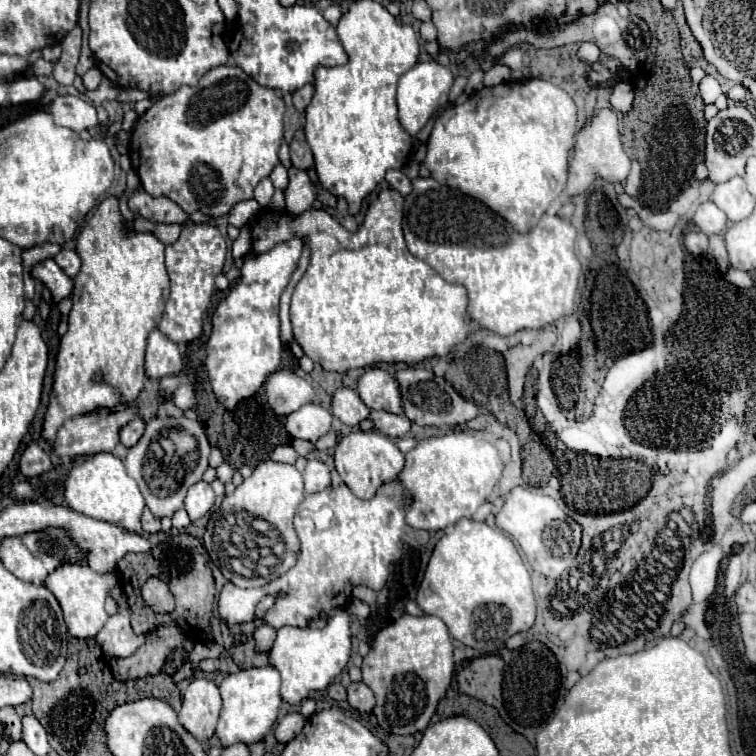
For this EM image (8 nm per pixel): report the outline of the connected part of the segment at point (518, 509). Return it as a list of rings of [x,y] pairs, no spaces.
[[[516,486],[502,506],[502,510],[496,514],[496,526],[510,534],[520,548],[524,550],[530,566],[548,576],[548,578],[560,578],[564,572],[568,572],[574,566],[576,552],[580,548],[580,526],[560,508],[560,504],[546,496],[536,494],[530,488]]]

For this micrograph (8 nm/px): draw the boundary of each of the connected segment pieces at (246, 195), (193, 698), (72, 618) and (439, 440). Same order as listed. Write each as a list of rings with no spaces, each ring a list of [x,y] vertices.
[[[218,66],[218,68],[212,68],[196,86],[182,86],[178,88],[172,96],[164,96],[160,100],[156,100],[144,116],[138,118],[134,130],[132,130],[132,136],[130,136],[130,146],[128,146],[128,156],[132,160],[132,166],[144,186],[144,190],[152,196],[168,196],[170,200],[178,202],[186,212],[194,212],[194,210],[202,210],[210,216],[224,216],[232,210],[232,206],[236,202],[242,202],[242,200],[250,200],[252,198],[252,192],[256,188],[256,184],[270,176],[270,172],[274,170],[274,166],[278,166],[278,150],[280,150],[280,144],[284,140],[284,100],[278,96],[276,90],[272,88],[264,88],[260,84],[256,84],[242,68],[238,66]]]
[[[192,678],[182,700],[180,722],[200,742],[210,740],[216,734],[220,716],[220,692],[218,686],[206,678]]]
[[[62,562],[46,578],[46,588],[56,596],[56,600],[62,606],[68,633],[76,638],[94,638],[106,624],[108,614],[104,610],[104,600],[106,600],[110,588],[114,588],[114,586],[118,586],[118,578],[114,572],[98,574],[98,572],[90,570],[90,566],[86,562]]]
[[[452,432],[420,440],[406,454],[406,466],[398,476],[414,496],[406,522],[422,530],[446,530],[462,518],[470,518],[486,502],[500,480],[500,456],[494,444],[466,432]]]

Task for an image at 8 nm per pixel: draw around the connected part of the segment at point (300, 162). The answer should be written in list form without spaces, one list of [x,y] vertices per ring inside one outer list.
[[[298,130],[294,134],[294,140],[290,144],[290,158],[292,158],[292,164],[300,170],[308,170],[310,166],[314,166],[314,156],[312,156],[308,144],[306,144],[302,130]]]

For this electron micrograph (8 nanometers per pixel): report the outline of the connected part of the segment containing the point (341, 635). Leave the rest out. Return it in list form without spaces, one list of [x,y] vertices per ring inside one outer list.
[[[334,608],[320,614],[326,620],[324,628],[296,628],[284,626],[278,630],[278,638],[270,650],[270,664],[282,674],[282,698],[288,704],[300,704],[308,692],[326,690],[328,684],[346,668],[350,650],[352,650],[352,632],[350,632],[350,614],[344,608]]]

